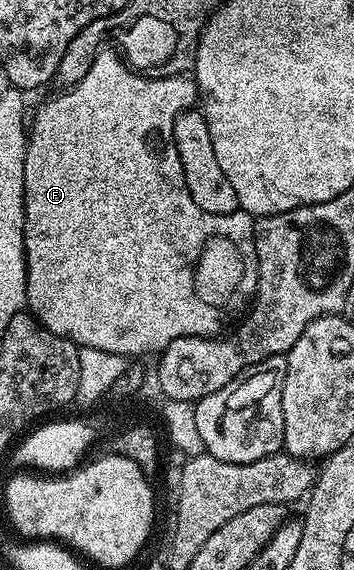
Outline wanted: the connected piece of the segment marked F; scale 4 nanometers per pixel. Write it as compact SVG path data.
M102 49L94 57L94 65L90 65L90 73L86 73L86 77L82 77L82 81L78 81L74 86L61 90L61 95L56 95L53 99L48 99L36 111L36 116L31 116L30 130L28 133L28 148L26 149L26 169L24 170L24 252L26 253L26 265L28 266L28 280L26 281L26 293L28 301L27 310L39 319L40 324L46 329L50 329L50 333L60 335L64 339L68 339L77 347L93 347L94 349L102 349L106 353L114 353L115 355L127 355L135 357L135 355L148 355L159 353L166 349L166 345L170 345L170 341L178 341L178 337L216 337L221 334L220 331L240 310L247 308L253 302L256 294L256 282L258 281L258 257L256 256L256 242L254 241L253 216L246 211L238 210L229 215L218 216L214 213L206 213L194 203L193 197L190 195L190 189L186 185L186 177L183 176L182 161L179 160L178 149L175 147L175 138L172 135L172 126L175 119L182 114L183 111L195 108L198 103L198 88L196 80L192 77L184 75L161 75L157 74L156 79L151 79L148 75L139 75L123 58L119 59L115 55L115 50Z

